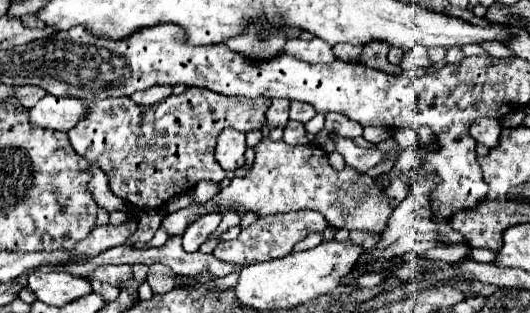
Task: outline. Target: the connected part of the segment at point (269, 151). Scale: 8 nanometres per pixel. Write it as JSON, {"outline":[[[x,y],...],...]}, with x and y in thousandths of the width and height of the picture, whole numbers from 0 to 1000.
{"outline":[[[496,438],[481,463],[481,489],[481,521],[462,565],[440,565],[436,585],[391,649],[360,649],[349,668],[311,687],[304,725],[319,744],[319,757],[345,751],[353,719],[387,681],[425,681],[432,668],[451,693],[462,681],[485,681],[489,693],[500,693],[591,668],[609,681],[617,712],[632,732],[692,732],[708,744],[723,744],[730,732],[742,661],[726,623],[726,604],[704,565],[674,546],[670,534],[651,527],[643,546],[628,540],[621,527],[621,495],[602,476],[602,463],[542,463],[534,444],[515,450],[511,438]]]}

